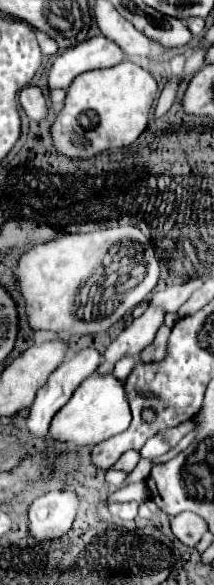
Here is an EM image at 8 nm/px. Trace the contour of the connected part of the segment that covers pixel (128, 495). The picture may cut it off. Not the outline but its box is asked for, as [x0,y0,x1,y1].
[108,481,150,505]

